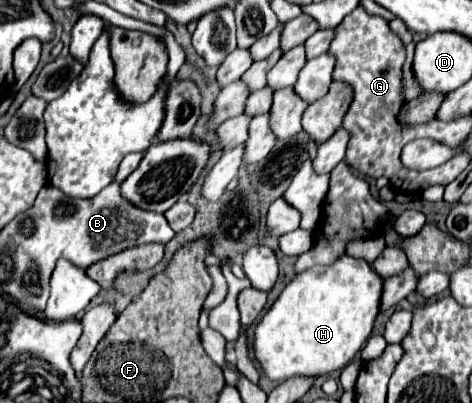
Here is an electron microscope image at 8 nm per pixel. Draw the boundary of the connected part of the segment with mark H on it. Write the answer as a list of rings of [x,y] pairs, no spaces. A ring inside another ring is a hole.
[[[346,254],[336,258],[336,262],[330,266],[312,266],[304,272],[298,272],[256,326],[254,356],[260,362],[262,372],[270,380],[284,382],[296,374],[328,376],[330,372],[344,368],[354,358],[354,354],[364,346],[372,332],[374,320],[380,312],[382,284],[384,284],[382,276],[366,260],[352,258]]]

